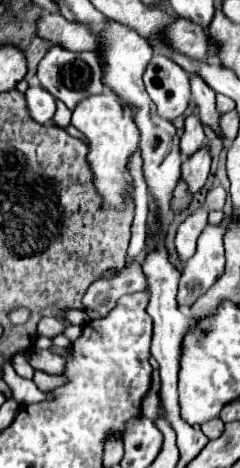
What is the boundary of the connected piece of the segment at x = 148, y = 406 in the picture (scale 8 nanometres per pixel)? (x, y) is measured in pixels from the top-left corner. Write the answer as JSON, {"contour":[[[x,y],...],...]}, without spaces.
{"contour":[[[158,370],[152,372],[152,388],[148,390],[146,398],[142,400],[142,414],[150,420],[156,420],[160,416],[160,375]]]}

